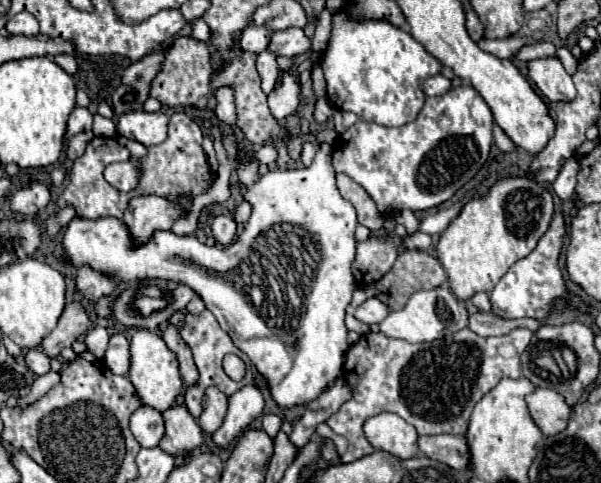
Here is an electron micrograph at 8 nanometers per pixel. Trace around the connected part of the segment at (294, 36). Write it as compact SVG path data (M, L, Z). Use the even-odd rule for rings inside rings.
M290 27L284 31L274 31L272 39L268 43L268 51L274 53L276 57L280 57L280 55L292 57L292 55L300 55L308 49L310 49L310 39L304 35L302 29L296 29L296 27Z

